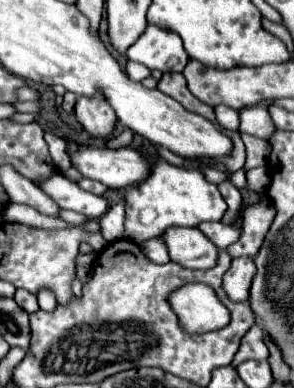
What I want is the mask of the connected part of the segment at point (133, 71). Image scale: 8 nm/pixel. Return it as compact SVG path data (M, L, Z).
M127 62L125 72L127 72L127 76L129 76L131 80L135 80L135 82L141 82L141 80L145 80L147 76L151 76L151 70L147 70L145 66L141 66L141 64L137 64L137 62Z

